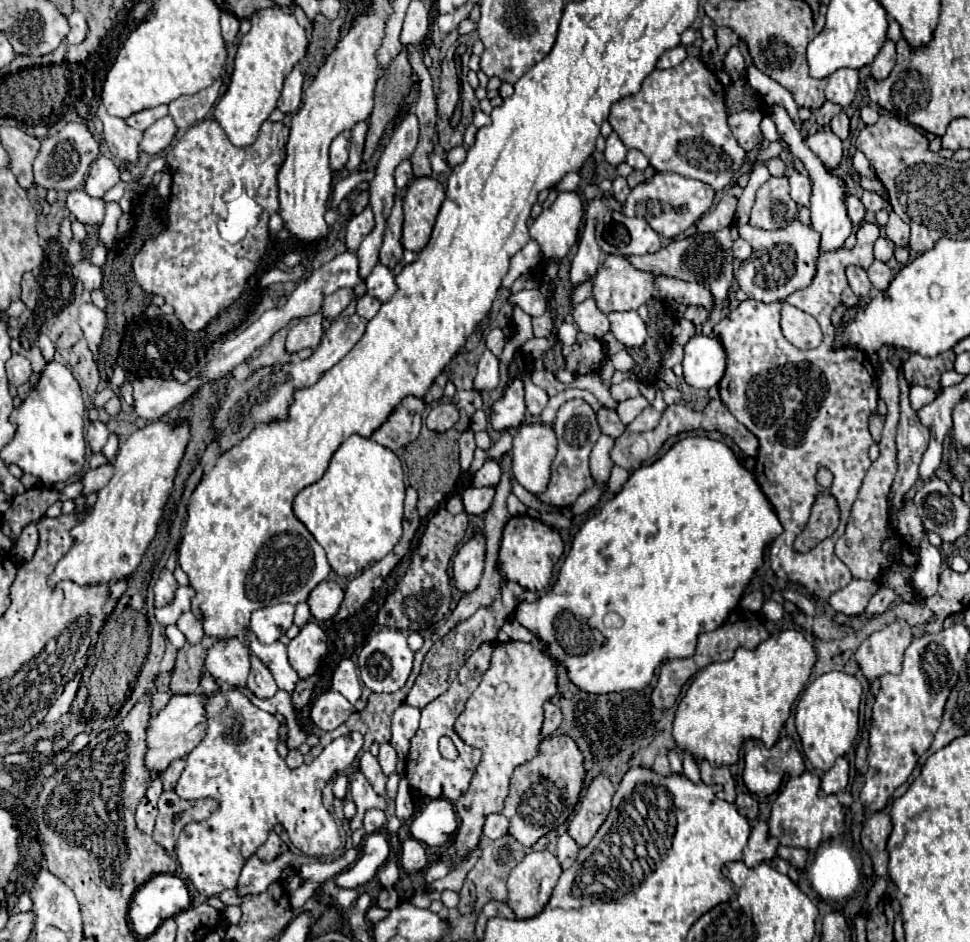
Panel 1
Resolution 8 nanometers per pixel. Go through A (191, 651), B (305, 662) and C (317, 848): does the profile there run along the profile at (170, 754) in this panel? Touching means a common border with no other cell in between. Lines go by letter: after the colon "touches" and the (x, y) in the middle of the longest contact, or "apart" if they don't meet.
A: touches (186, 693)
B: apart
C: touches (206, 729)

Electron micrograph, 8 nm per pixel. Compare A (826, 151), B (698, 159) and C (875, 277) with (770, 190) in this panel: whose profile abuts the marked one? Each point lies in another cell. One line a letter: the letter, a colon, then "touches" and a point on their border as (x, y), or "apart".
A: apart
B: apart
C: apart

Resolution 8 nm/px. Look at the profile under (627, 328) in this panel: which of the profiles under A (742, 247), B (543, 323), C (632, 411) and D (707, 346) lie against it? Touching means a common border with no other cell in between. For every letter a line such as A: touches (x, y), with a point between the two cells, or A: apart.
A: apart
B: apart
C: apart
D: apart

